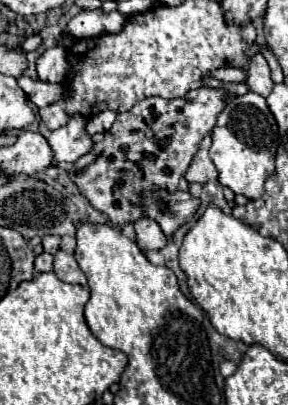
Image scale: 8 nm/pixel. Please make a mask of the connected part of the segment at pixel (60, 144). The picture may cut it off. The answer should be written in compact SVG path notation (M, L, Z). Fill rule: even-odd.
M71 118L67 126L51 132L49 146L53 150L53 162L75 162L83 154L87 154L93 146L91 136L85 132L85 118Z

